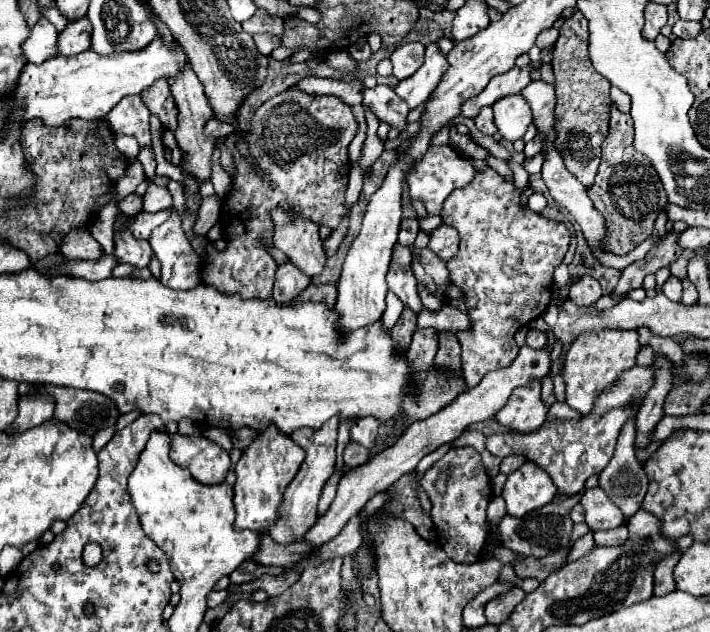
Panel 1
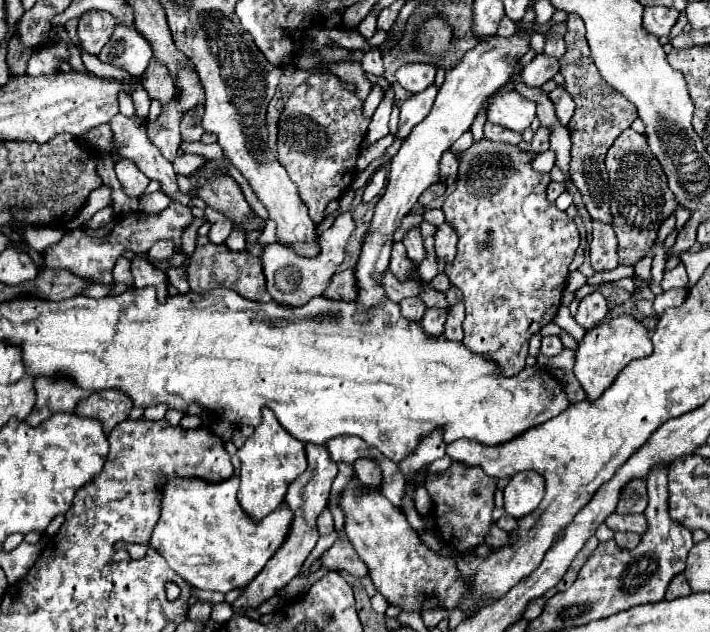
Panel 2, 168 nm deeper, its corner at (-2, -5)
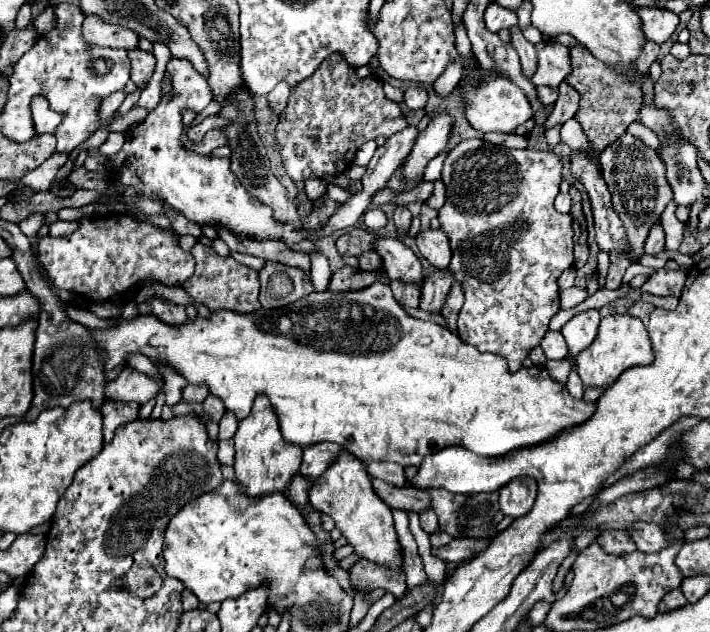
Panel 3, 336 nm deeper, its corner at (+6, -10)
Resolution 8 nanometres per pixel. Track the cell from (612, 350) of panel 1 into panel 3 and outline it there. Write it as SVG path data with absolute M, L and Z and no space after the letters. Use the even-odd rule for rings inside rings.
M615 314L615 316L601 318L601 326L595 342L589 348L585 348L575 358L575 362L577 362L577 372L585 386L607 386L613 384L619 378L619 374L623 374L629 368L651 364L653 346L639 318L633 318L629 314Z

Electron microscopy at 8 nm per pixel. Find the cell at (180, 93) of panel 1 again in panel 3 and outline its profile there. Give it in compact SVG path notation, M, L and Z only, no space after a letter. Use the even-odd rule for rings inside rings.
M219 228L219 238L233 250L233 252L241 252L241 254L251 254L263 260L271 260L271 262L279 262L291 268L301 268L303 272L311 270L311 258L303 252L295 252L289 246L285 246L283 242L257 242L257 240L241 240L237 236L233 236L229 230Z

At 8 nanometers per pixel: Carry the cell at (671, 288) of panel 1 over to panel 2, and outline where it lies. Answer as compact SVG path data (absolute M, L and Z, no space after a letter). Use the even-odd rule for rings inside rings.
M669 289L669 291L665 291L663 295L655 297L653 307L655 307L657 317L659 317L667 307L679 307L679 305L683 305L685 297L687 297L687 289Z

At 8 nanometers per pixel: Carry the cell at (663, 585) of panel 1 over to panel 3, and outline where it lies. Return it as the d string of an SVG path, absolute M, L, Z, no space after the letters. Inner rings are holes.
M677 588L677 590L669 592L669 594L661 600L661 604L659 604L659 612L661 612L661 614L665 614L665 612L671 612L671 610L683 608L685 604L687 604L687 600L685 600L683 592Z

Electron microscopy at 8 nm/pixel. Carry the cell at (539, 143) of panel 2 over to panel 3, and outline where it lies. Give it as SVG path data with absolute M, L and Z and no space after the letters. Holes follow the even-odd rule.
M567 82L559 86L559 98L555 102L555 108L553 108L553 114L547 118L545 122L545 128L551 128L555 124L563 124L567 122L569 118L575 116L577 108L579 108L579 94L575 88L571 88Z

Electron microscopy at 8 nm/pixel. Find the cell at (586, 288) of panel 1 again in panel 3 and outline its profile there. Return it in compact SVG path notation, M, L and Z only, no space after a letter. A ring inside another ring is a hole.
M587 310L577 316L573 316L563 328L563 336L569 346L569 356L577 356L581 350L593 344L599 328L599 312L597 310Z

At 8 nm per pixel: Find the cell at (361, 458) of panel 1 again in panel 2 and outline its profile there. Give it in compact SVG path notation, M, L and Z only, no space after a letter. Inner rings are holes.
M357 459L357 463L353 463L355 467L355 477L365 483L365 485L379 485L381 481L381 469L377 463L373 463L371 459Z

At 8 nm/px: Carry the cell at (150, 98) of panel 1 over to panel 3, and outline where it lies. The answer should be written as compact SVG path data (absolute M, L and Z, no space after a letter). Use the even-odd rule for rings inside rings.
M135 48L135 50L129 50L129 60L131 60L131 80L137 86L151 78L151 74L155 70L155 56L153 54Z

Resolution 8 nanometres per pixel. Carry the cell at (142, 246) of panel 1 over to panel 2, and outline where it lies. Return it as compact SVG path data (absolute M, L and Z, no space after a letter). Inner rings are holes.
M137 255L131 261L131 273L133 273L133 281L135 287L155 287L157 291L157 299L163 303L167 299L167 275L155 267L153 263L149 263L143 255Z

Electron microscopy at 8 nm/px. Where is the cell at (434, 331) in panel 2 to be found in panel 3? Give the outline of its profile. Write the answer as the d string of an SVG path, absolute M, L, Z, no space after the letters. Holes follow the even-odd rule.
M437 270L435 274L425 278L425 284L421 288L421 308L429 312L437 312L443 308L447 292L453 284L453 276L449 276L449 270Z

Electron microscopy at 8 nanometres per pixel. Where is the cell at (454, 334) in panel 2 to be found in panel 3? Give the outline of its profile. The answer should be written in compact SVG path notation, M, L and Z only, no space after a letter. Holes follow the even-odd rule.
M453 284L453 288L449 290L449 296L445 300L445 308L441 308L447 324L449 324L449 330L453 332L455 326L457 326L457 314L461 310L461 304L463 304L463 292L461 292L461 284Z

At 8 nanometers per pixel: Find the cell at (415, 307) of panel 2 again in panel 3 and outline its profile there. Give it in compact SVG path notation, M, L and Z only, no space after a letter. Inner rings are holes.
M391 280L391 290L401 306L411 306L419 308L419 298L421 298L421 288L417 284L397 284L397 280Z

